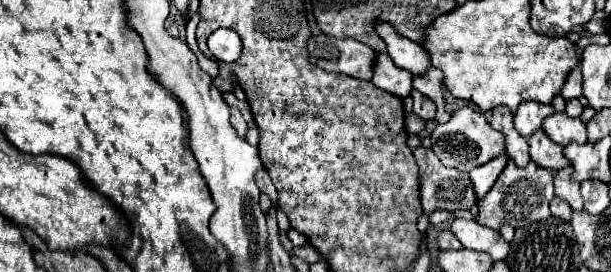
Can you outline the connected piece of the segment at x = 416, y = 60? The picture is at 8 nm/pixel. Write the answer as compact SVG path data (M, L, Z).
M379 23L377 33L387 43L389 57L393 59L393 63L397 67L401 67L413 75L423 75L431 67L429 53L425 51L425 47L399 35L389 23Z

